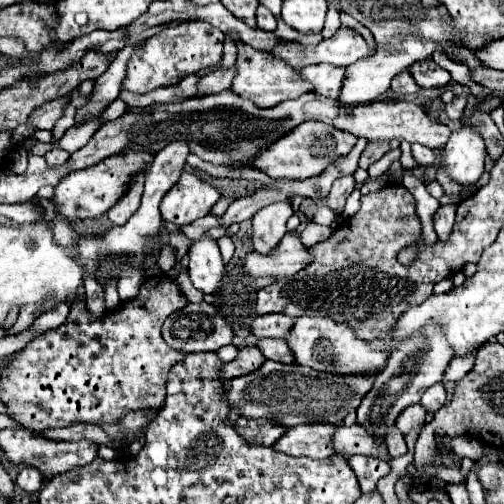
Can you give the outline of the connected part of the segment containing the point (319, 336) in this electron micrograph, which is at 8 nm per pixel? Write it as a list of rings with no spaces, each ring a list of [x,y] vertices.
[[[298,317],[286,341],[294,351],[298,365],[308,365],[316,371],[332,375],[372,375],[382,371],[390,357],[386,351],[372,349],[366,341],[358,339],[358,335],[354,335],[354,329],[334,323],[330,317]]]

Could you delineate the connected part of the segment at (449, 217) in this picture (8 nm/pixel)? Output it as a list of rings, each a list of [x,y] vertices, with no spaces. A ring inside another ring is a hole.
[[[440,205],[438,211],[434,213],[434,231],[440,241],[446,241],[450,237],[454,215],[456,215],[456,205]]]

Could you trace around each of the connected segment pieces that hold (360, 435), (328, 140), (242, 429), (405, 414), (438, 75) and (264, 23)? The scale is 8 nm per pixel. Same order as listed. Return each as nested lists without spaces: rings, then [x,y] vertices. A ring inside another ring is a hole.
[[[362,425],[338,427],[334,433],[334,447],[340,455],[366,455],[366,457],[378,457],[382,461],[392,461],[388,447],[382,447],[382,451],[378,451],[374,435],[370,435]]]
[[[310,121],[310,123],[302,123],[302,125],[294,127],[292,133],[286,133],[282,139],[278,139],[278,143],[274,143],[274,147],[270,147],[270,151],[266,151],[266,155],[258,155],[258,159],[254,159],[254,163],[250,163],[250,167],[264,171],[272,179],[302,181],[302,179],[320,175],[320,171],[324,171],[332,161],[336,161],[342,155],[348,155],[350,149],[356,145],[356,141],[358,141],[358,137],[354,137],[346,131],[340,131],[326,123]]]
[[[240,417],[236,429],[252,445],[274,445],[286,433],[286,427],[278,427],[278,423],[270,419],[246,419],[246,417]]]
[[[416,403],[414,407],[406,407],[406,411],[402,411],[402,415],[398,415],[396,427],[406,435],[408,431],[422,427],[424,417],[426,417],[426,409],[420,403]]]
[[[432,59],[414,63],[408,67],[408,71],[420,87],[444,87],[450,83],[450,73],[438,67]]]
[[[264,5],[258,7],[258,11],[256,11],[256,21],[258,21],[258,27],[260,27],[262,31],[276,31],[276,27],[278,27],[276,17],[274,17],[274,15],[270,13],[270,9],[264,7]]]

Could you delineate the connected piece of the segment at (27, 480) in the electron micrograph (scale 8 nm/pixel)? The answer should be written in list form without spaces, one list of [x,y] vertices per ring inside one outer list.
[[[20,467],[20,473],[16,477],[16,483],[18,483],[18,487],[22,487],[28,493],[36,493],[44,485],[44,477],[34,467]]]

